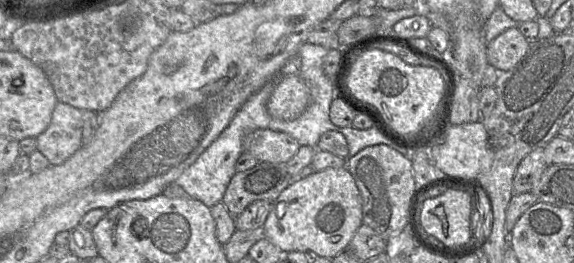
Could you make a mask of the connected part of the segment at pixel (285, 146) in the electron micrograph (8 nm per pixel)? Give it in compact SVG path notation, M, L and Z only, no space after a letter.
M256 129L244 141L244 152L252 154L258 162L286 163L299 148L300 144L290 135L270 129Z

